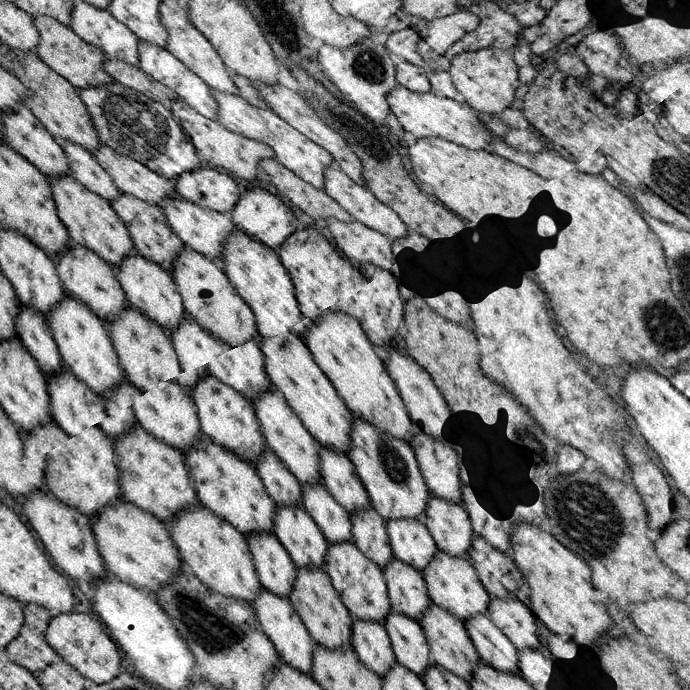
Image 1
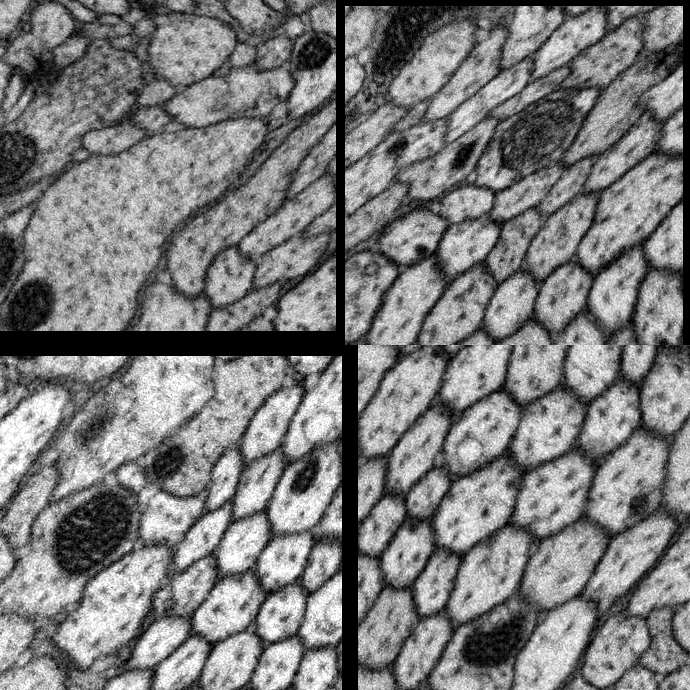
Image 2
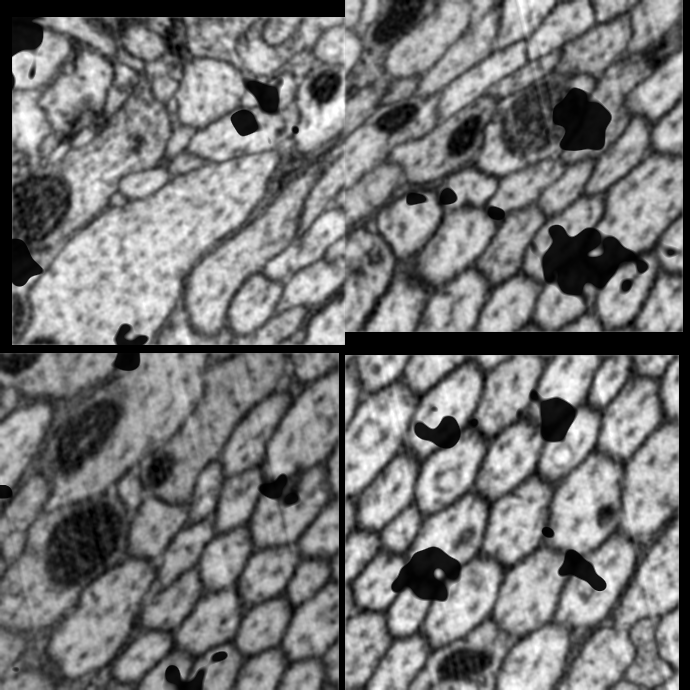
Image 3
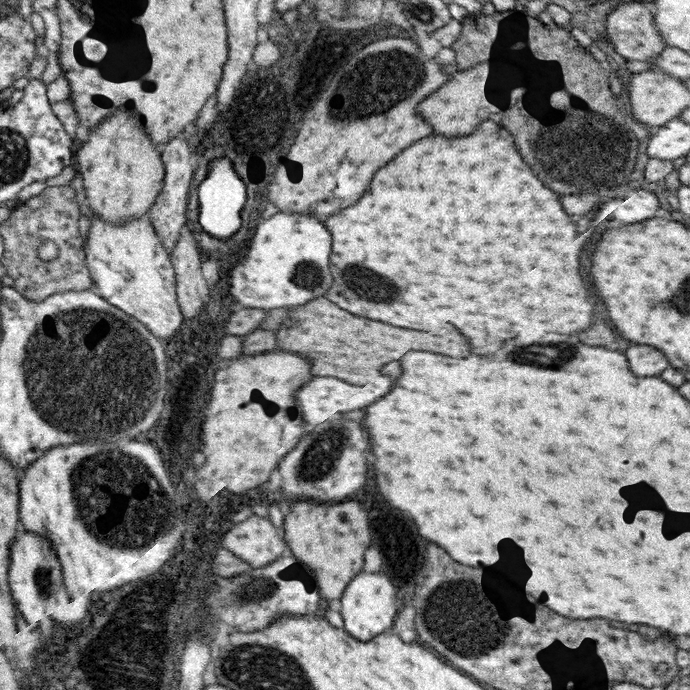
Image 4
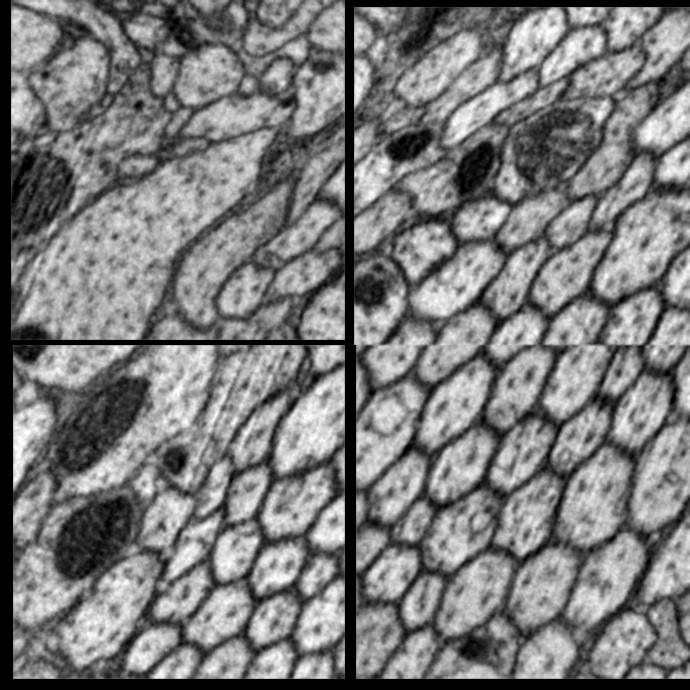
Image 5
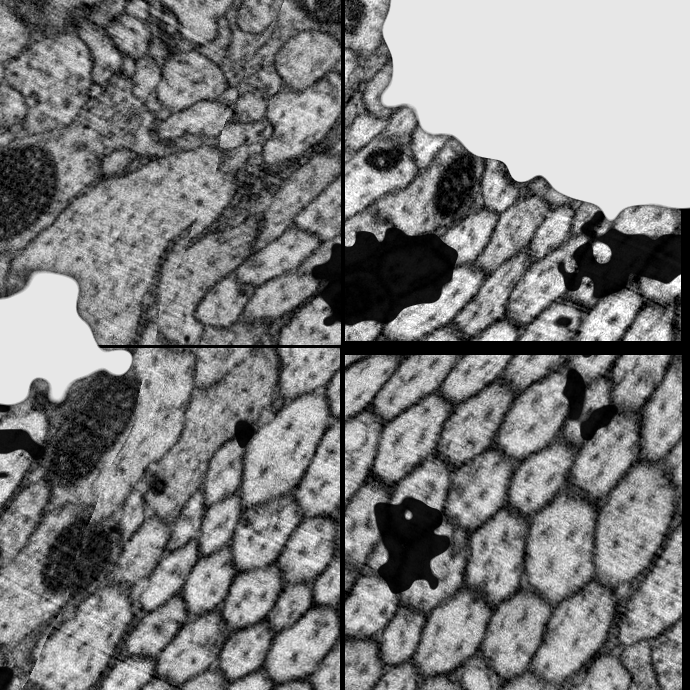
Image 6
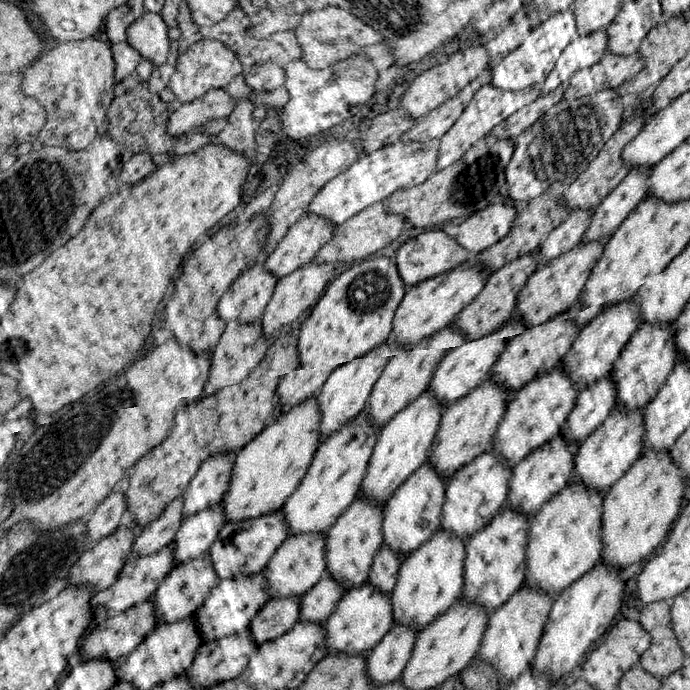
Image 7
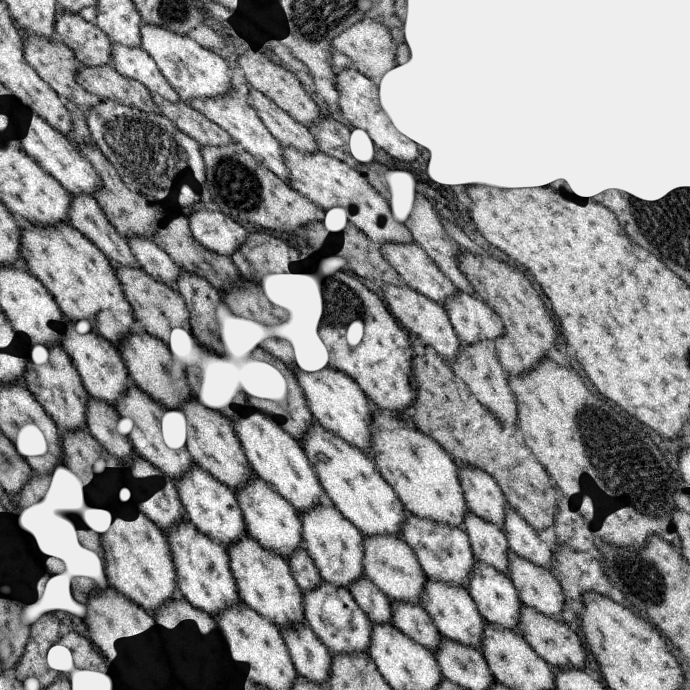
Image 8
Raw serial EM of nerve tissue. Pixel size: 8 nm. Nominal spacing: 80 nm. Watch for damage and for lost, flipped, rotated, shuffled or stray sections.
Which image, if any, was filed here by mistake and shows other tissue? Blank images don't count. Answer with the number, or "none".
4

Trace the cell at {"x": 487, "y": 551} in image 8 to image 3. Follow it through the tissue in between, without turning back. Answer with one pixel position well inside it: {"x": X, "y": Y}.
{"x": 239, "y": 496}

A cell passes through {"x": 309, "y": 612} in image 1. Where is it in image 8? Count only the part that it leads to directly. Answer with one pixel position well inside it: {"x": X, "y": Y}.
{"x": 354, "y": 682}

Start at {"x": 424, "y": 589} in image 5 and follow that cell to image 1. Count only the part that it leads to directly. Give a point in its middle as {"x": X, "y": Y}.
{"x": 276, "y": 572}

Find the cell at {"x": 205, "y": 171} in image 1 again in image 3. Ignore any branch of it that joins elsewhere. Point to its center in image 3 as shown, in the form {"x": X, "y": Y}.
{"x": 471, "y": 188}

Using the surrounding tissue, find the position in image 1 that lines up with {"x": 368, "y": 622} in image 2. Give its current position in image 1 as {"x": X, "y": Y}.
{"x": 346, "y": 615}

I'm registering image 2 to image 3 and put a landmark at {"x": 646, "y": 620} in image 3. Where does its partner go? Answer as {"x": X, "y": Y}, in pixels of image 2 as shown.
{"x": 663, "y": 609}

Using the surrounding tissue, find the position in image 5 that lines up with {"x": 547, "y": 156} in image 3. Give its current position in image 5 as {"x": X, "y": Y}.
{"x": 563, "y": 176}

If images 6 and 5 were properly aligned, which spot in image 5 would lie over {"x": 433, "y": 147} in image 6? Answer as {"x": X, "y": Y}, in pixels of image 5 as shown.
{"x": 453, "y": 143}

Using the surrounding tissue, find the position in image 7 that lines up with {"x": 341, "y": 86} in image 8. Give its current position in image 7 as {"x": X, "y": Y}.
{"x": 365, "y": 81}

